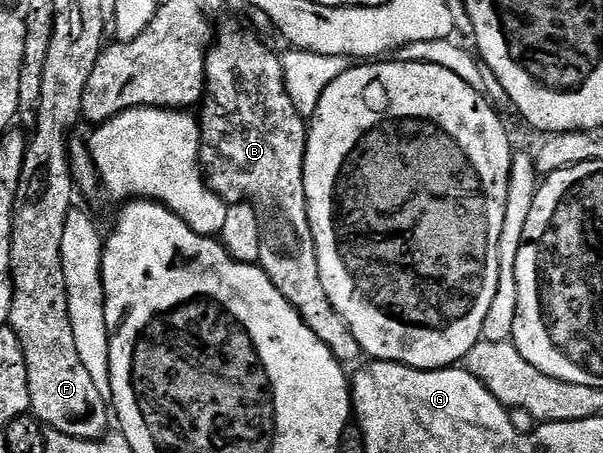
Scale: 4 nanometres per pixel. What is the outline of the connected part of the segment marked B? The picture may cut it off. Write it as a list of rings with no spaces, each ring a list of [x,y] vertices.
[[[226,29],[221,34],[217,34],[214,44],[209,50],[207,63],[204,65],[205,91],[204,100],[201,104],[198,115],[200,122],[200,167],[204,176],[204,181],[208,189],[218,195],[223,201],[229,205],[237,205],[239,203],[247,203],[251,205],[257,215],[259,223],[260,235],[260,259],[259,266],[266,271],[266,275],[274,283],[274,287],[279,293],[287,299],[288,302],[298,311],[303,322],[310,327],[310,331],[318,336],[322,343],[326,343],[328,349],[335,355],[337,361],[344,365],[350,365],[350,362],[361,358],[360,345],[354,339],[354,335],[348,329],[348,325],[342,318],[337,315],[333,309],[333,305],[326,295],[325,287],[322,286],[322,279],[318,275],[318,255],[316,254],[316,244],[313,239],[313,231],[309,223],[309,213],[306,207],[305,195],[305,179],[304,179],[304,159],[305,159],[305,143],[307,141],[307,122],[305,118],[297,111],[293,105],[293,101],[288,96],[284,88],[284,65],[283,60],[277,57],[265,46],[263,40],[260,40],[255,34],[248,35],[236,31],[234,29]]]

